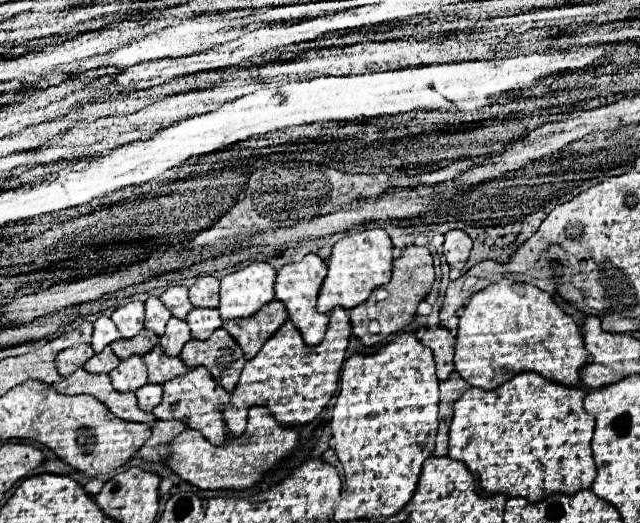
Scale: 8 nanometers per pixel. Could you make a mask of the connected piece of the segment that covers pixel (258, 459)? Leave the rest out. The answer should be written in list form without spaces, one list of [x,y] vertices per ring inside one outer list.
[[[253,407],[249,409],[249,429],[219,447],[211,445],[199,431],[187,427],[167,445],[169,455],[165,457],[165,463],[181,479],[199,489],[247,489],[255,485],[265,471],[269,471],[279,459],[287,457],[295,447],[295,429],[281,427],[265,407]]]

